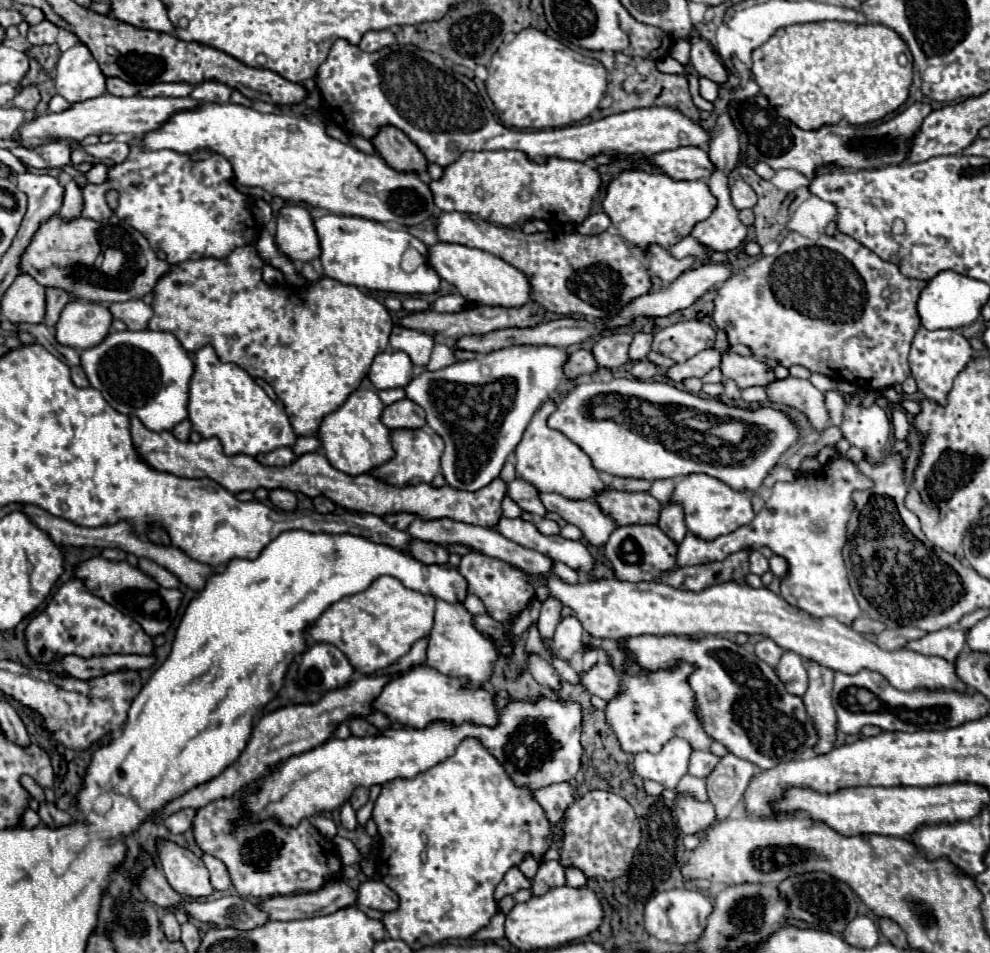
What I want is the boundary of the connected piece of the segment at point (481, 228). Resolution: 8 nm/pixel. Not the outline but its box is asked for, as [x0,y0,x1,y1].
[436,212,652,320]

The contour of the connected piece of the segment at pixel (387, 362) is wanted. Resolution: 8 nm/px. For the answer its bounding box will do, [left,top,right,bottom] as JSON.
[368,350,412,390]

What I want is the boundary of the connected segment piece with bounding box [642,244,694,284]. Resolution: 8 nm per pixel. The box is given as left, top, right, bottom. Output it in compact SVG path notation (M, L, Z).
M650 244L644 252L642 252L644 260L648 262L648 268L666 284L670 284L672 280L676 280L682 272L686 272L692 266L692 258L684 258L684 260L676 260L672 258L664 248Z

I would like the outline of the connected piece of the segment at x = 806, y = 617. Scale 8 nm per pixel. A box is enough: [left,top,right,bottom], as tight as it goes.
[532,576,968,692]

